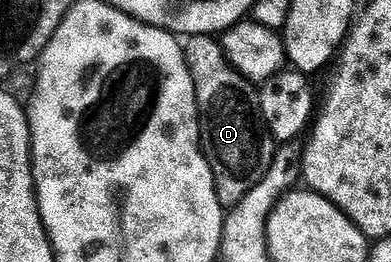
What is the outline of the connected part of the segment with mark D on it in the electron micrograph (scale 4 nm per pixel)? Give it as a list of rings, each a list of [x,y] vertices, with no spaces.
[[[233,66],[228,76],[230,82],[220,86],[216,94],[204,102],[196,100],[200,113],[200,144],[214,172],[214,180],[218,181],[218,170],[222,170],[222,176],[242,184],[242,196],[246,196],[246,188],[250,188],[254,180],[261,181],[262,176],[266,176],[270,164],[276,159],[278,143],[264,120],[258,120],[260,96],[257,87],[243,78]]]

